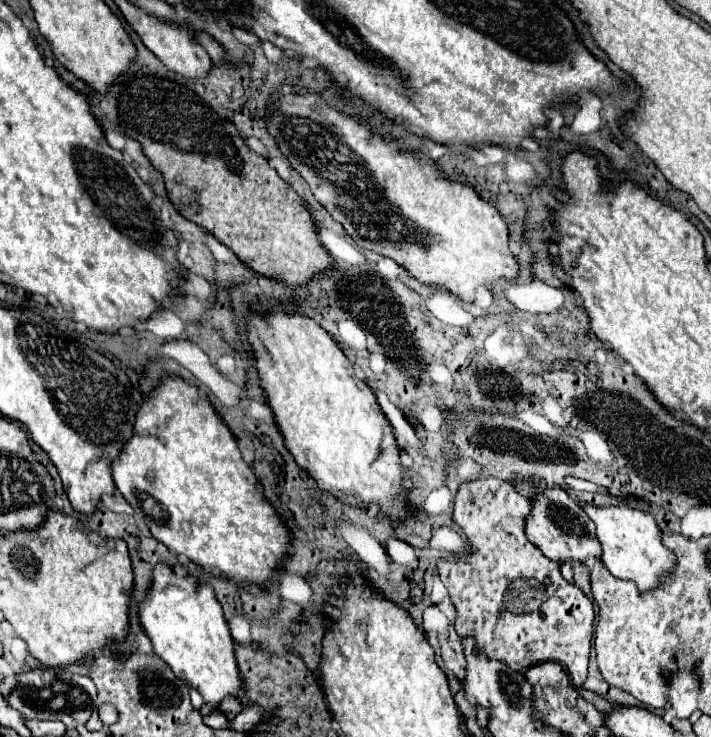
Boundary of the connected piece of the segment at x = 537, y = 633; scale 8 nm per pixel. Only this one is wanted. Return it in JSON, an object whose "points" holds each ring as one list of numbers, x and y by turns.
{"points":[[480,477,462,483,454,499,452,519,466,533,470,551,462,557,438,559,438,577,446,585,448,595,456,607,456,633,464,637,476,637,478,649,482,649,488,659,496,659,508,665,512,671,526,671,532,665,554,661,572,675,572,683,576,687,582,687,588,673,588,655,592,641,592,601,576,585,564,581,558,561,550,561,548,557,544,557,542,551,526,539,524,517,528,515,528,511,528,497,520,495,514,485,506,481]]}

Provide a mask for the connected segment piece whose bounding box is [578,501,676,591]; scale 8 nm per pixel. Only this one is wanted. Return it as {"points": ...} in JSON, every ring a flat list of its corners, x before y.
{"points":[[578,501,578,505,588,513,588,517,596,525,596,539,600,539,602,555,600,561,604,567,618,579,628,579,638,585,640,591,648,591,656,585,660,585,662,573,668,573,676,557,672,551,668,551,660,541,660,527,648,515,646,511,640,511,630,505,608,505,608,507,596,507,584,501]]}

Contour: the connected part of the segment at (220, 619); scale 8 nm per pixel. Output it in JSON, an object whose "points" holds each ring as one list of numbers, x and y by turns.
{"points":[[158,563,152,571,146,599,138,605,138,615,154,653,170,665,178,679,198,689,206,703,220,705,224,697,240,697,242,681,234,657,234,641,208,581,192,575,178,577,170,565]]}

